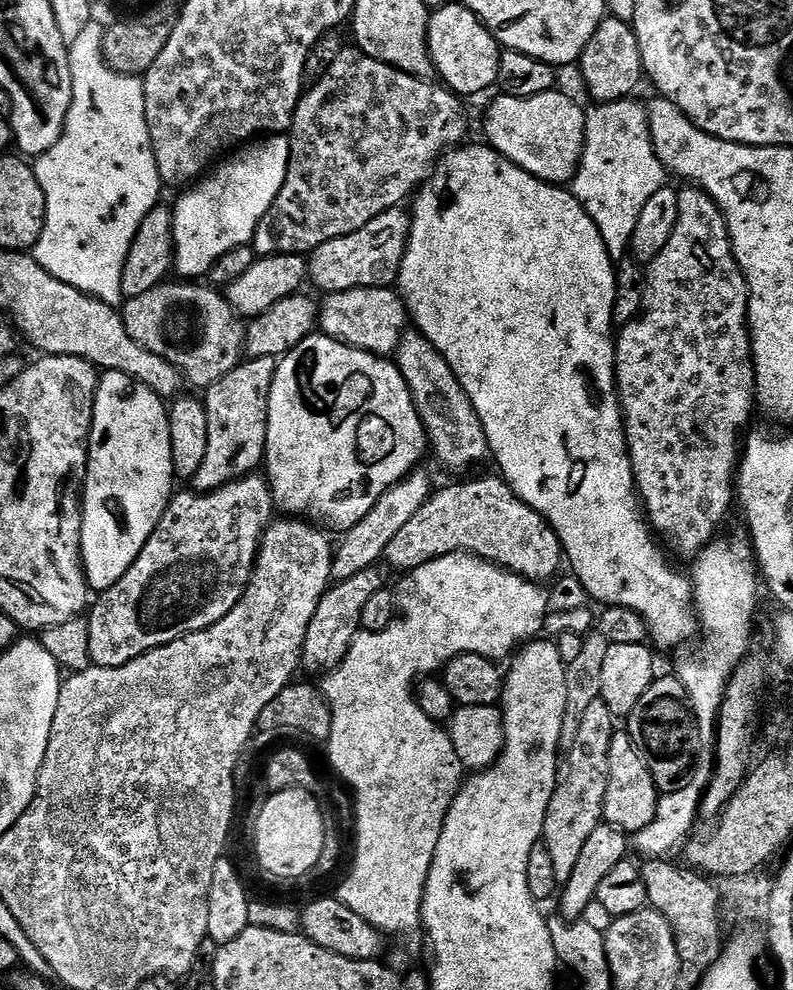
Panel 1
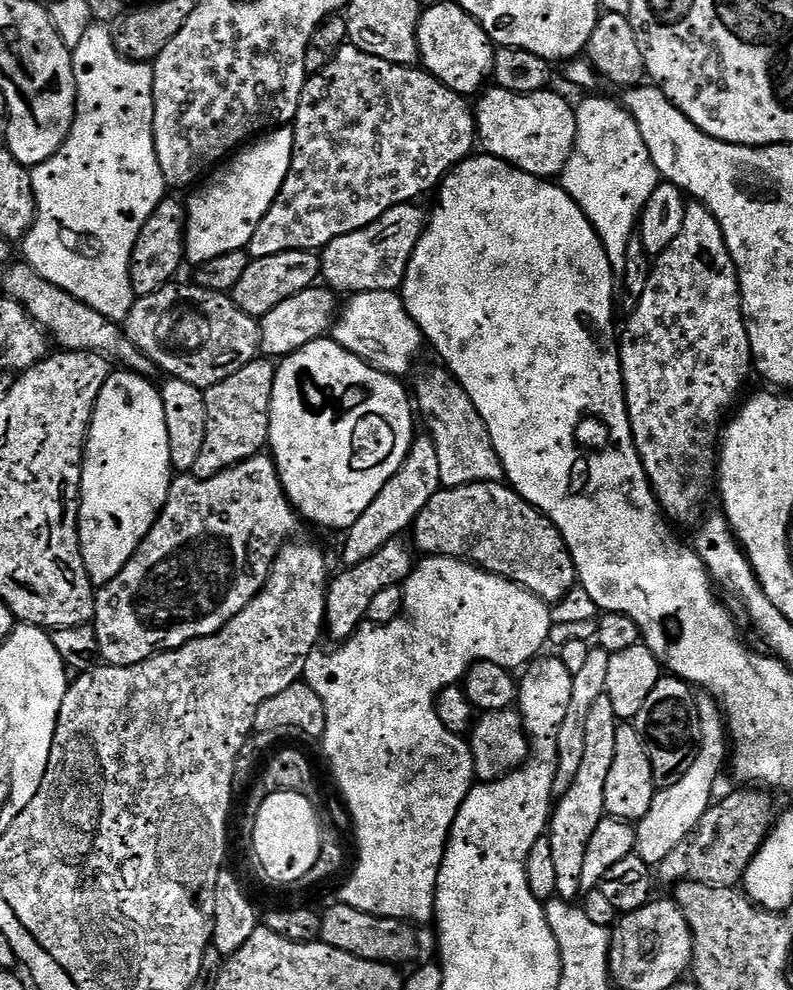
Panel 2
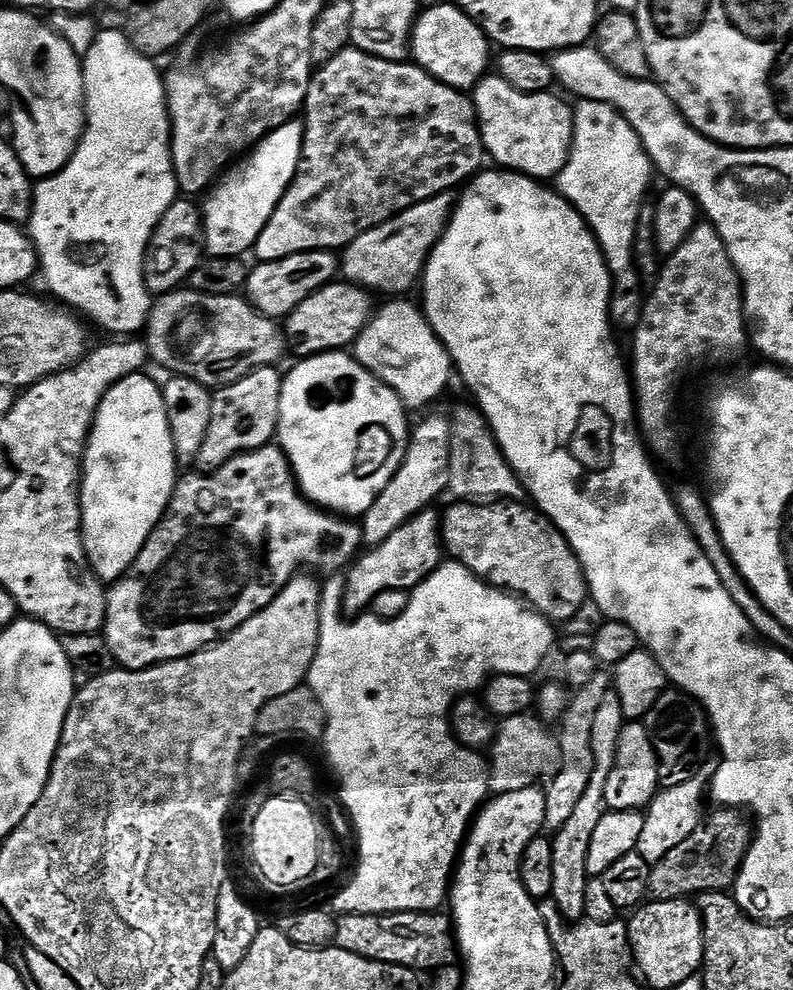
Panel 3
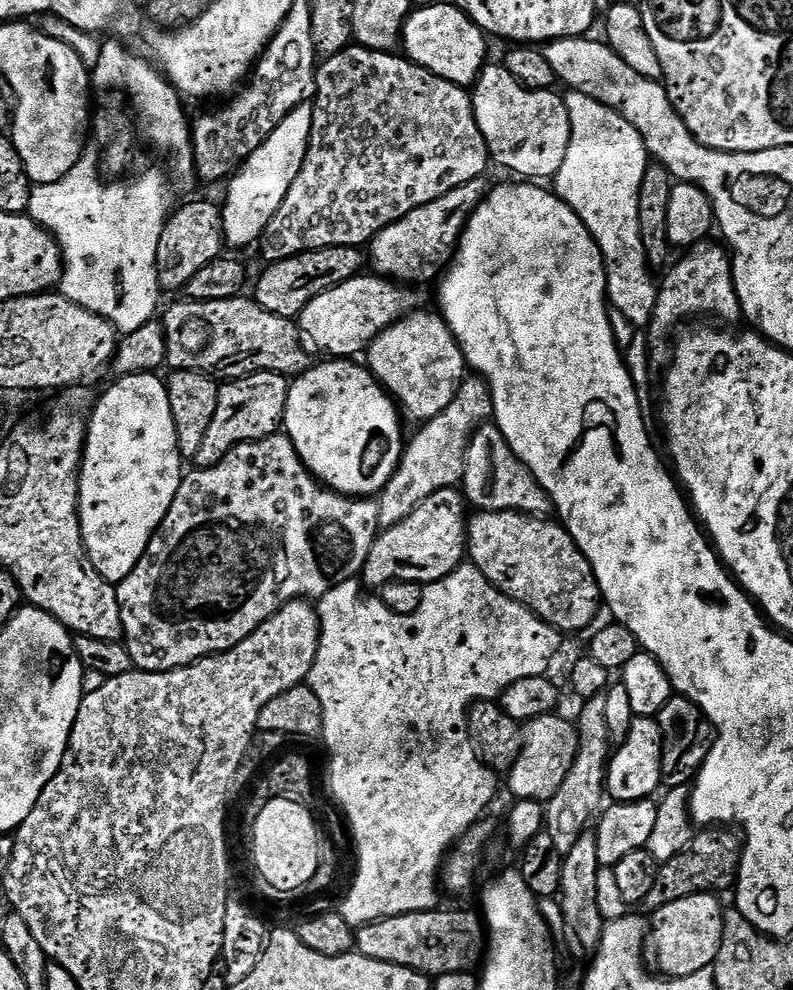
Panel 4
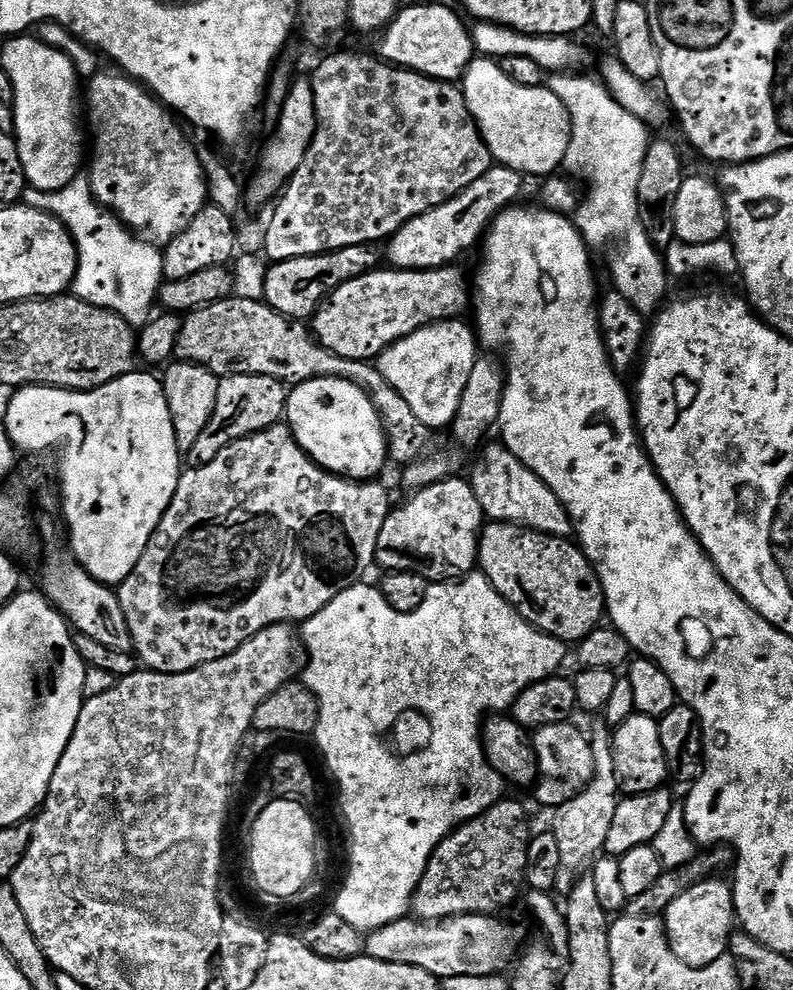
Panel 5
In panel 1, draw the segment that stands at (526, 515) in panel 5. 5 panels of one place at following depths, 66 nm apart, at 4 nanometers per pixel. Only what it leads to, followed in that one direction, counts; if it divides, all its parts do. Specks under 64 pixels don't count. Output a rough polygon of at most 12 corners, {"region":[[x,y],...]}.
{"region":[[406,330],[394,363],[437,462],[489,459],[486,430],[446,358]]}

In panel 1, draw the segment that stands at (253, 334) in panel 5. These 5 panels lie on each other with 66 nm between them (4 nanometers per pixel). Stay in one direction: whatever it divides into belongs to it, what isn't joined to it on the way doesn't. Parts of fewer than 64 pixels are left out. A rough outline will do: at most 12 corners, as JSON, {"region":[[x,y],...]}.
{"region":[[200,282],[123,301],[126,334],[207,390],[246,324]]}

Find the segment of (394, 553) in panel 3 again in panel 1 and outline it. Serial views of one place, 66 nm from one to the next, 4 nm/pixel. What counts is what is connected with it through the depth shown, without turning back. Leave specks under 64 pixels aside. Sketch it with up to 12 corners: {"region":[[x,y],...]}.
{"region":[[380,566],[322,594],[300,659],[330,673],[353,651]]}

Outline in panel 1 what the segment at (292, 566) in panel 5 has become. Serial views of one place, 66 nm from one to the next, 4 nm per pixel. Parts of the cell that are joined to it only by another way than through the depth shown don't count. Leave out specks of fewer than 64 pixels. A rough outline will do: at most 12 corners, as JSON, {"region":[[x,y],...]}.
{"region":[[253,474],[177,491],[91,605],[117,668],[222,622],[274,519]]}

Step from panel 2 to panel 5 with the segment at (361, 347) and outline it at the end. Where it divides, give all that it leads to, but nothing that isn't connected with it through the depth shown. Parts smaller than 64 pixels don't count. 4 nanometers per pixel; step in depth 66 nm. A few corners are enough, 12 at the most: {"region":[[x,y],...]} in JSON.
{"region":[[440,320],[378,358],[386,382],[433,430],[458,414],[477,333]]}

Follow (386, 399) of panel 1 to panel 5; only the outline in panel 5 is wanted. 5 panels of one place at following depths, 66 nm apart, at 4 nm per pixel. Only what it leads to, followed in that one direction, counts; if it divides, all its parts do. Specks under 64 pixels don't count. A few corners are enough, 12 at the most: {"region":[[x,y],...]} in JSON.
{"region":[[354,382],[288,394],[286,423],[320,468],[376,480],[388,436]]}

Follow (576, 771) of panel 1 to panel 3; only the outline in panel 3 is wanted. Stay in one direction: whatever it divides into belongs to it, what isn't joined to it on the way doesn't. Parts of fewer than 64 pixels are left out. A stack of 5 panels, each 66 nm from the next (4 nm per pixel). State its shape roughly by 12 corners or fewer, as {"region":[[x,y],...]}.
{"region":[[608,691],[590,746],[594,770],[574,814],[555,833],[551,903],[585,919],[586,854],[606,805],[606,782],[625,726]]}

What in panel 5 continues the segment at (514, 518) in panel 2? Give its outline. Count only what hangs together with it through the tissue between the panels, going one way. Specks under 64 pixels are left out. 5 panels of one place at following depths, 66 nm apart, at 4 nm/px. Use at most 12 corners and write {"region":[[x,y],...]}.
{"region":[[488,522],[478,568],[545,636],[605,619],[571,539]]}

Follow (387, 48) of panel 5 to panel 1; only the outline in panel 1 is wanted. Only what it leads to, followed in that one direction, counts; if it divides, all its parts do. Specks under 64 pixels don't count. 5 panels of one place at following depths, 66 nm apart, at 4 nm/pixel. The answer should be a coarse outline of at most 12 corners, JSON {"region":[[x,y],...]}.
{"region":[[463,3],[429,15],[439,79],[457,96],[496,84],[501,45]]}

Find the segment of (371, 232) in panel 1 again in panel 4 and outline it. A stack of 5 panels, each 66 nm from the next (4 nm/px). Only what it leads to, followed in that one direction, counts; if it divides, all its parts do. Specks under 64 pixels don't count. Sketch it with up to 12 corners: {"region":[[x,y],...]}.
{"region":[[481,178],[386,226],[366,248],[371,271],[405,286],[447,269]]}

